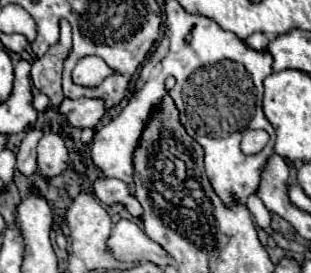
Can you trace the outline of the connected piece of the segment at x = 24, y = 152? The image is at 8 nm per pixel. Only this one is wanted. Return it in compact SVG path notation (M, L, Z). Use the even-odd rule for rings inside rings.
M28 130L18 152L16 152L16 168L26 174L26 176L32 176L36 172L36 146L38 146L38 140L44 136L44 130Z

